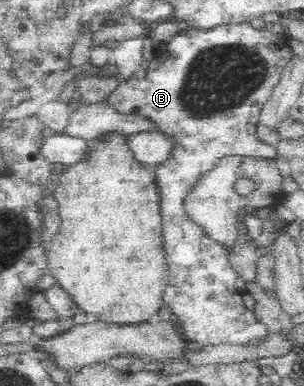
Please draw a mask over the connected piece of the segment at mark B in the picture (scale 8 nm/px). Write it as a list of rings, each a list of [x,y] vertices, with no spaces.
[[[249,22],[224,23],[208,30],[202,30],[201,28],[189,26],[186,30],[179,31],[177,35],[172,37],[168,43],[158,44],[156,56],[145,66],[146,76],[144,78],[137,79],[131,76],[128,80],[121,82],[116,87],[116,90],[107,97],[109,104],[113,105],[113,107],[115,107],[116,110],[119,110],[119,112],[123,112],[125,114],[139,113],[143,114],[143,116],[149,116],[151,120],[157,122],[157,126],[159,126],[159,129],[157,130],[159,130],[159,132],[163,132],[163,134],[168,136],[168,138],[173,142],[173,153],[171,154],[171,157],[167,159],[167,161],[161,163],[161,166],[157,167],[157,170],[155,171],[157,188],[159,188],[161,194],[160,212],[161,215],[163,215],[163,217],[161,217],[162,232],[164,235],[165,262],[168,266],[169,275],[169,283],[165,287],[162,301],[163,306],[177,316],[178,324],[183,328],[183,331],[188,338],[188,342],[200,343],[202,346],[241,345],[255,347],[255,345],[261,345],[261,343],[267,342],[268,336],[270,335],[267,327],[257,318],[254,310],[248,309],[245,305],[243,305],[243,296],[247,293],[247,283],[243,282],[239,278],[239,275],[237,275],[237,273],[233,270],[233,267],[230,265],[228,259],[229,249],[223,247],[219,242],[211,239],[207,234],[205,234],[201,226],[197,226],[195,222],[191,221],[187,212],[183,209],[182,202],[185,194],[190,190],[193,182],[198,178],[198,175],[207,171],[209,168],[212,168],[216,161],[224,155],[244,155],[265,159],[275,159],[277,157],[276,151],[272,147],[263,145],[260,141],[258,141],[258,139],[256,139],[256,133],[254,132],[254,125],[258,122],[261,106],[267,101],[267,99],[269,99],[274,87],[277,85],[279,71],[283,71],[284,69],[281,67],[281,51],[279,51],[279,47],[273,47],[271,43],[269,43],[269,47],[267,47],[269,57],[267,57],[267,61],[263,59],[263,63],[261,63],[261,41],[263,41],[261,30],[267,29],[255,29],[249,25]]]

